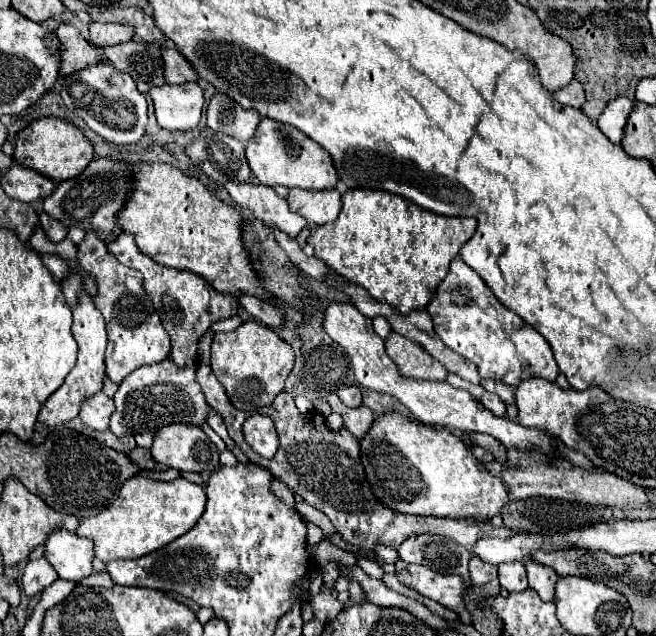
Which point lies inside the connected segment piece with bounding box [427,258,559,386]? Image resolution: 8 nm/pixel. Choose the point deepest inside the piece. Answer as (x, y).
(468, 318)

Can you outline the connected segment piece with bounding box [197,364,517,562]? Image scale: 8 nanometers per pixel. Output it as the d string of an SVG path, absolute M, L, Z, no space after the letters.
M205 364L197 366L197 382L203 388L207 404L217 414L221 414L221 418L223 418L227 430L229 430L229 436L243 450L243 454L249 460L253 460L255 464L261 464L263 468L269 468L269 472L273 472L273 476L277 480L285 482L307 504L321 510L333 522L335 530L343 536L343 540L353 544L353 546L363 548L367 552L369 560L373 560L373 562L377 562L377 554L375 554L377 544L399 548L399 544L405 538L413 536L413 534L439 534L439 536L455 540L457 544L463 544L469 550L473 550L473 544L483 536L511 538L511 536L517 534L511 528L505 528L505 526L497 528L491 522L483 522L483 520L469 520L469 518L449 520L449 518L435 518L435 516L411 516L411 514L401 514L401 512L395 512L395 510L387 508L371 492L371 486L365 478L359 440L347 428L341 428L341 430L333 432L327 426L325 416L321 416L315 410L307 412L307 414L301 414L297 410L295 402L293 402L293 396L287 394L287 392L281 392L273 400L271 406L265 406L265 408L257 410L257 412L269 416L275 422L279 442L281 442L277 454L271 460L267 460L267 458L259 456L245 442L243 432L241 432L241 424L243 424L243 418L247 418L249 414L237 412L237 408L233 408L233 404L229 404L229 400L225 396L225 390L221 388L219 380L215 380L209 366L205 366Z

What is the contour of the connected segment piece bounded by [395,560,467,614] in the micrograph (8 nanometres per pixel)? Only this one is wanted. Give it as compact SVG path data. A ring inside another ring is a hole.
M399 560L395 564L395 574L401 584L421 592L423 596L439 602L441 606L445 606L457 614L465 610L463 594L467 588L465 588L461 576L443 576L425 566L407 564L403 560Z

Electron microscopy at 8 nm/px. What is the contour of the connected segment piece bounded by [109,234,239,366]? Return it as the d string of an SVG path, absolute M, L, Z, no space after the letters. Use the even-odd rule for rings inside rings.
M121 234L115 242L109 244L109 252L115 254L115 258L121 264L135 268L143 274L143 286L155 304L155 310L161 318L163 328L167 330L167 334L171 338L171 354L169 356L177 366L195 366L197 364L197 342L199 342L199 338L215 322L237 316L239 304L237 304L235 296L217 292L211 284L207 284L207 280L203 280L201 276L197 276L193 272L171 270L171 268L157 264L147 254L139 252L133 236Z

